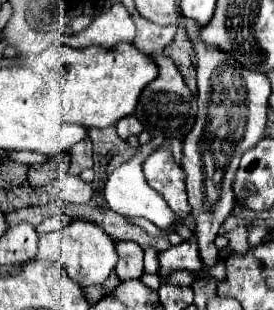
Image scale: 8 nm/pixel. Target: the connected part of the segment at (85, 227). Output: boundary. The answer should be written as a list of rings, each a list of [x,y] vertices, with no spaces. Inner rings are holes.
[[[75,216],[69,226],[63,226],[55,232],[39,236],[39,252],[37,252],[35,260],[39,260],[39,258],[47,258],[51,262],[63,264],[67,274],[79,286],[85,288],[85,286],[103,284],[109,278],[109,274],[117,262],[117,252],[115,252],[115,244],[113,244],[111,236],[103,228],[99,228],[95,222],[91,222],[83,216]]]

